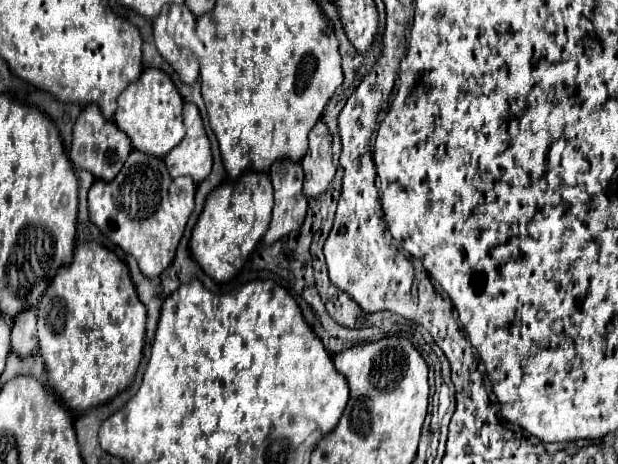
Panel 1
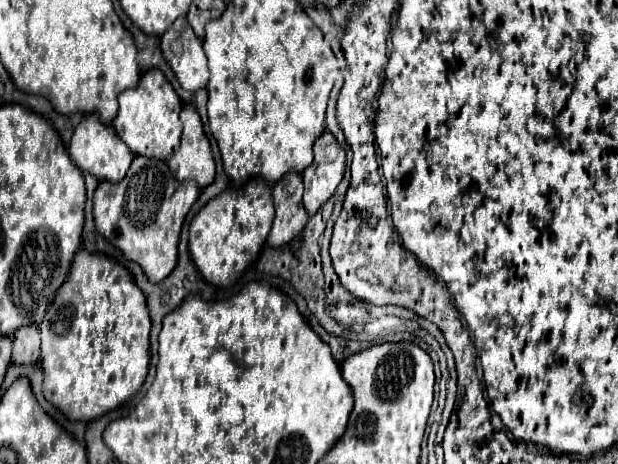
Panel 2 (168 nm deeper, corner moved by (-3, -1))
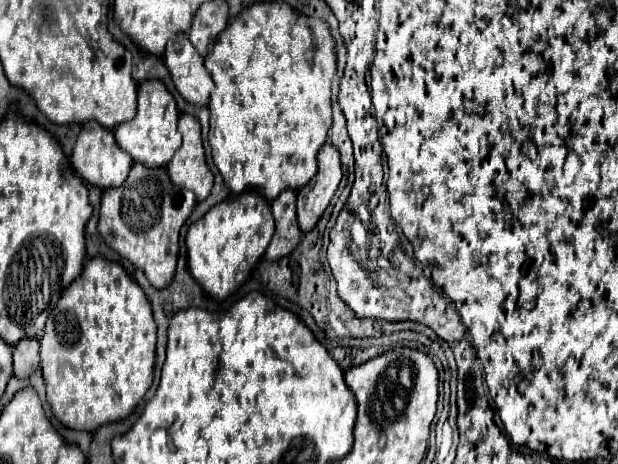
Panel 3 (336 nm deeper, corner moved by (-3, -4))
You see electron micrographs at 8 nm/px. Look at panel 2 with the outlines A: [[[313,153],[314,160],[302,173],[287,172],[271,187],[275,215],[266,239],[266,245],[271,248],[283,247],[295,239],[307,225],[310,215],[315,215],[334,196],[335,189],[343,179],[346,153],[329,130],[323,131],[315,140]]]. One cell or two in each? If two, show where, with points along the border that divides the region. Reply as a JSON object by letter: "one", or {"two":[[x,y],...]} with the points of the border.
{"A":{"two":[[302,173],[302,205],[310,214]]}}

